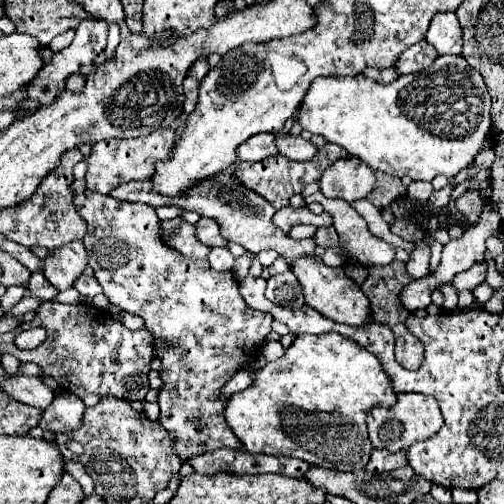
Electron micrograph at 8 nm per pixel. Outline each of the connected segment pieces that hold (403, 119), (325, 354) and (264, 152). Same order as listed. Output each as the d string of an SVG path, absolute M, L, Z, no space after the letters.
M439 56L431 68L399 76L387 86L369 80L363 74L349 78L327 76L315 80L297 116L305 130L323 136L327 142L343 146L349 156L365 160L373 170L431 182L437 174L445 174L447 178L457 176L481 152L485 136L491 130L491 100L483 78L465 64L463 56Z
M329 332L329 334L317 334L317 336L297 336L293 340L293 344L287 348L287 352L275 360L275 362L269 362L263 370L257 372L255 376L255 384L243 392L237 392L229 398L227 402L227 408L225 408L225 420L227 424L233 428L235 436L243 442L245 450L247 452L253 452L253 454L271 454L271 456L297 456L309 464L315 464L315 466L323 466L323 468L333 468L333 470L341 470L341 472L353 472L353 470L363 470L369 462L369 456L371 456L371 440L367 436L367 424L365 424L365 418L367 418L367 412L373 408L373 406L393 406L397 402L397 394L393 392L389 380L385 378L385 372L381 368L381 362L377 360L377 356L373 356L371 352L365 352L365 348L361 348L357 342L353 342L351 338L345 338L337 332Z
M253 136L241 148L237 148L237 158L245 162L259 162L271 154L277 154L277 148L273 144L273 136Z

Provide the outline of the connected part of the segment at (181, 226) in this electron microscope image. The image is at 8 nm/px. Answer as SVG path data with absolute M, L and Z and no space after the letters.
M173 218L173 220L165 220L161 222L161 236L165 236L165 244L169 244L171 248L177 248L177 252L181 252L187 258L199 260L199 258L207 258L209 254L209 246L201 244L195 238L195 226L185 222L183 218Z

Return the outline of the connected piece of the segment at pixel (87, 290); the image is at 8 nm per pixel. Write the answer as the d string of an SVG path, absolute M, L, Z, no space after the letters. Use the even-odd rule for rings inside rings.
M81 274L81 276L75 280L73 286L79 290L79 294L83 294L83 296L87 296L87 298L93 298L93 296L97 296L97 294L101 292L101 286L99 286L97 278L85 276L85 274Z

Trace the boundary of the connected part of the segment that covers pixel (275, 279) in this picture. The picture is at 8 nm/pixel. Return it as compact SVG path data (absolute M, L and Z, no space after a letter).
M291 270L269 278L269 280L267 280L265 296L267 296L273 304L283 306L283 308L289 308L289 310L301 308L301 306L305 304L301 284L299 284L299 280L295 278L295 274L293 274Z

